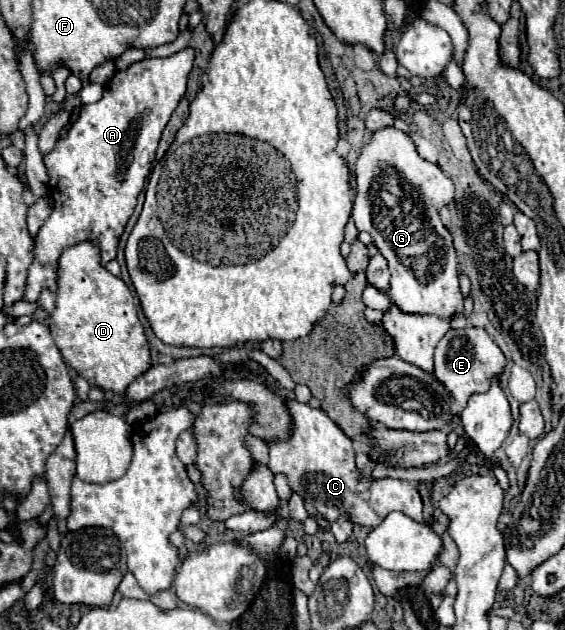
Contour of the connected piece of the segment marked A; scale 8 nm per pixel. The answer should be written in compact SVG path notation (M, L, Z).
M188 46L168 58L146 56L144 60L134 62L130 68L116 72L112 80L106 84L102 98L96 104L82 106L76 122L68 130L68 136L64 140L58 140L54 150L44 156L44 164L48 168L48 178L50 178L48 196L54 200L54 208L48 220L42 224L40 232L36 234L36 258L28 270L24 300L30 302L38 300L42 288L50 288L54 292L58 290L58 260L66 248L90 240L100 248L104 266L116 258L120 234L124 232L124 226L136 206L136 198L144 188L146 176L152 170L152 162L162 130L186 92L186 82L192 70L192 62L194 62L194 50Z

